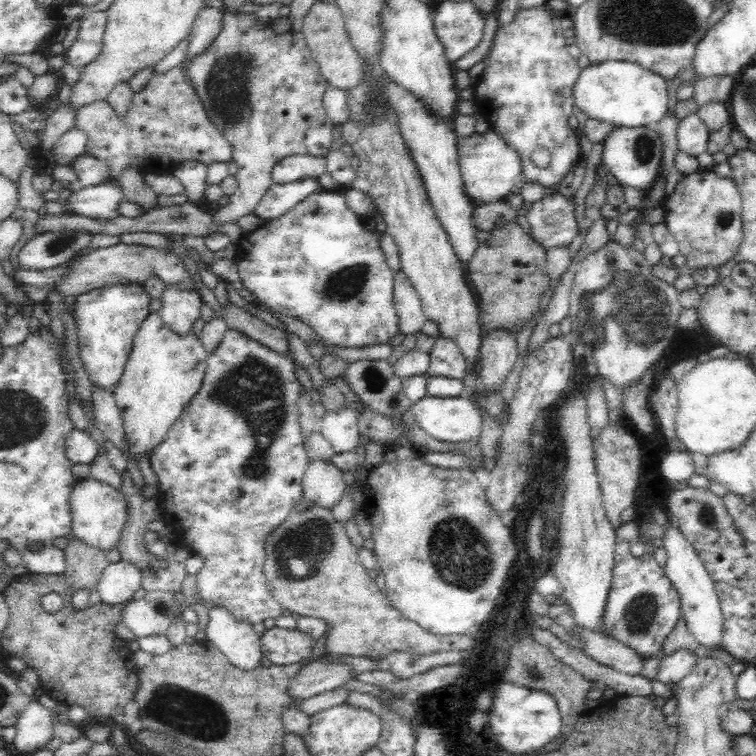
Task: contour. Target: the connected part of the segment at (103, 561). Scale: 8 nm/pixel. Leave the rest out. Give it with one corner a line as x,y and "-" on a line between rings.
70,537
70,542
63,553
65,567
62,575
74,591
95,588
102,572
110,563
101,550
73,537

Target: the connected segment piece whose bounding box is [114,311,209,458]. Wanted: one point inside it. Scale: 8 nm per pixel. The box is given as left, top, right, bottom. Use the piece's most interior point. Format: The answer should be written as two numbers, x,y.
163,372

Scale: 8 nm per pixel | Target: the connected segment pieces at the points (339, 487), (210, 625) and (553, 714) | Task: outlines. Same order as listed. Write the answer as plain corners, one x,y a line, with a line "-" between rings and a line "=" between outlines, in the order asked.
312,459
304,473
303,498
332,508
347,487
342,473
343,471
330,461
=
214,605
209,609
204,638
240,669
260,665
261,640
253,624
236,619
226,607
=
502,680
488,710
488,723
492,736
496,736
496,746
516,755
544,747
554,740
560,734
561,714
551,694

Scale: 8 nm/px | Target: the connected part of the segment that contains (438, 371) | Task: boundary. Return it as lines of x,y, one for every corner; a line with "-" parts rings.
439,336
429,356
431,360
427,376
446,376
455,380
465,378
469,369
467,359
452,340

